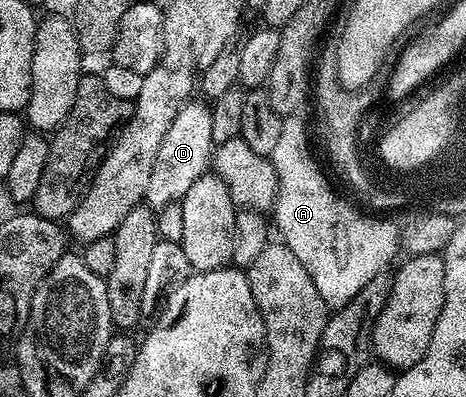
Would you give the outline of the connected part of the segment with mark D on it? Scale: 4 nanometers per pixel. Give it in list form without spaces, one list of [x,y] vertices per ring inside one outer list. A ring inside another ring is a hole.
[[[187,103],[180,107],[176,119],[172,119],[172,127],[164,131],[164,140],[160,143],[160,151],[156,151],[156,163],[152,163],[152,175],[148,178],[148,191],[144,201],[151,209],[157,211],[172,201],[181,201],[182,197],[207,173],[212,165],[214,140],[212,139],[212,111],[210,105],[194,105]]]

